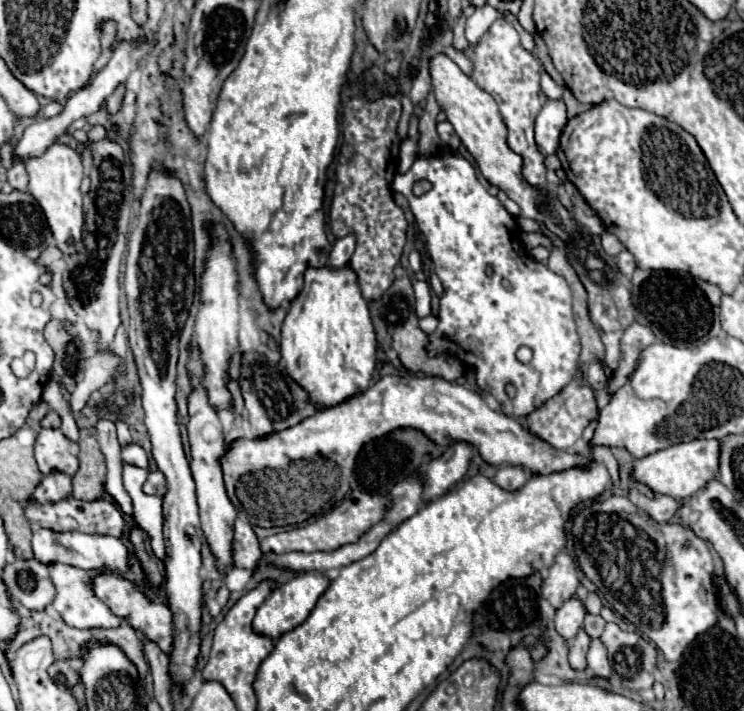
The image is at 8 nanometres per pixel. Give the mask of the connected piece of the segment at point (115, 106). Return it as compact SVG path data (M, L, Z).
M120 85L108 99L106 99L106 109L108 113L116 113L122 107L122 97L124 97L124 85Z

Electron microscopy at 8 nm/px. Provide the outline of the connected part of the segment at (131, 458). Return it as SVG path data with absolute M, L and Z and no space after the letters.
M134 443L126 445L122 449L122 459L124 463L128 465L134 465L134 467L140 467L140 469L148 469L148 457L146 457L146 451Z

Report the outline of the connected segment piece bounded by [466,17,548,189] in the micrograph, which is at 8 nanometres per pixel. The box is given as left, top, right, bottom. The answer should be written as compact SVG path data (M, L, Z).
M498 17L492 27L484 33L478 45L468 47L466 55L474 63L472 81L488 91L500 105L500 113L504 117L504 123L508 125L508 145L524 159L524 177L530 181L530 185L546 189L544 179L544 155L540 153L536 141L534 141L534 121L548 101L548 97L540 89L540 73L544 71L538 57L534 57L530 51L526 51L520 45L520 37L516 29L504 19Z

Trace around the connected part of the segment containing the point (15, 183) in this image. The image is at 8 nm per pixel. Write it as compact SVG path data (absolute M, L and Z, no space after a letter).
M16 161L8 171L8 183L18 191L28 191L28 173L24 169L24 163Z

